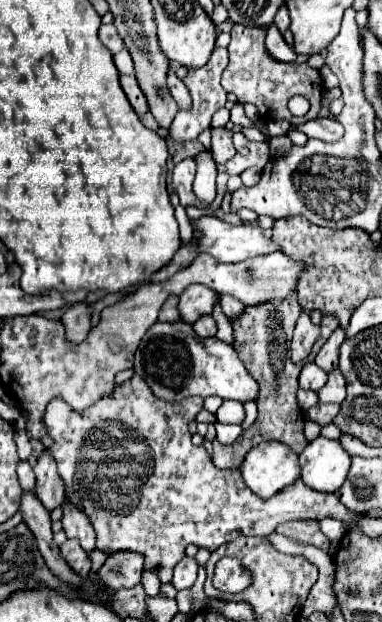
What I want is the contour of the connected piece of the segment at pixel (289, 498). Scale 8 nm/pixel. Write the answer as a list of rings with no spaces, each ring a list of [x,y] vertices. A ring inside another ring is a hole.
[[[139,375],[117,385],[109,397],[103,397],[83,413],[69,409],[61,399],[53,399],[47,405],[45,425],[49,435],[55,439],[51,455],[55,457],[57,471],[67,485],[65,497],[81,505],[89,515],[97,533],[97,549],[107,555],[121,549],[139,551],[145,555],[145,569],[155,569],[161,583],[169,583],[173,569],[183,559],[189,543],[215,551],[219,545],[229,543],[239,535],[269,535],[277,525],[293,519],[335,517],[339,521],[351,521],[355,517],[353,511],[341,505],[335,493],[325,495],[321,491],[313,491],[301,481],[289,485],[285,491],[279,491],[279,495],[273,495],[273,499],[267,501],[253,495],[241,479],[239,469],[217,469],[211,463],[207,449],[193,445],[187,425],[201,409],[201,397],[189,397],[177,403],[157,399]]]

